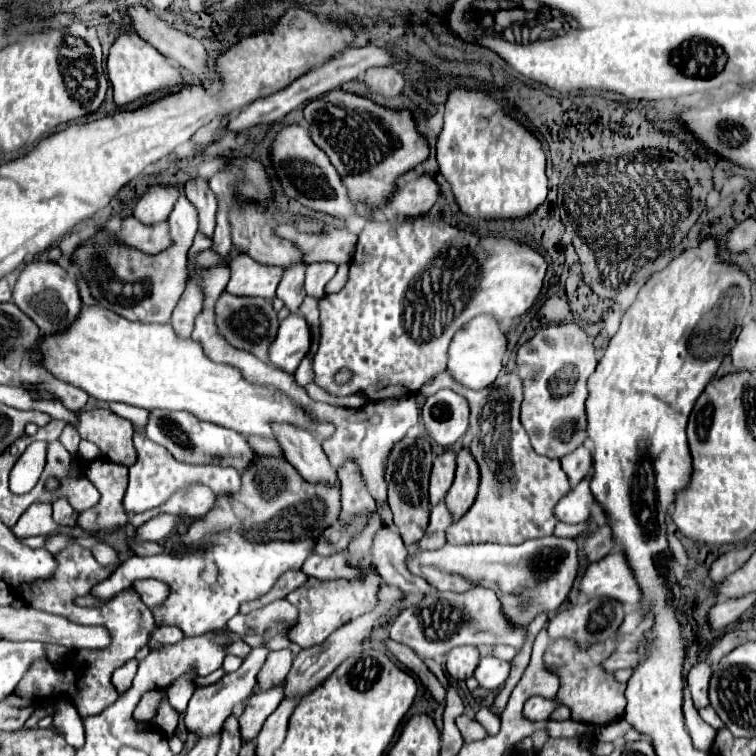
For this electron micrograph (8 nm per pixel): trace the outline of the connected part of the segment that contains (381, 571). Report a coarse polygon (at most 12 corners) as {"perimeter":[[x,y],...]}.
{"perimeter":[[393,526],[373,538],[371,564],[385,584],[427,594],[407,570],[407,546]]}

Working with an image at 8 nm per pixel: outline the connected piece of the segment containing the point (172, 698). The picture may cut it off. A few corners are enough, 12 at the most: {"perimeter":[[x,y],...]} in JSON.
{"perimeter":[[195,670],[169,684],[167,698],[177,712],[185,712],[193,696]]}

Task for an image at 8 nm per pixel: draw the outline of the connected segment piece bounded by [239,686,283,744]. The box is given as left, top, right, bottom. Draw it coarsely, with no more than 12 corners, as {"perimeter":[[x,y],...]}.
{"perimeter":[[283,686],[255,692],[239,716],[241,742],[255,742],[283,700]]}

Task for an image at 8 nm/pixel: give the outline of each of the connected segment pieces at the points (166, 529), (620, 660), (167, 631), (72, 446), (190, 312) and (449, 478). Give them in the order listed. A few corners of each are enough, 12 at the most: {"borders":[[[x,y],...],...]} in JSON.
{"borders":[[[163,514],[137,528],[141,540],[161,542],[183,518]],[[615,652],[605,660],[605,670],[615,672],[631,668],[641,656],[633,652]],[[157,627],[152,638],[161,644],[184,639],[177,627]],[[67,424],[60,442],[73,457],[72,475],[80,464],[78,446],[81,437],[73,425]],[[189,284],[171,314],[179,338],[191,338],[203,292]],[[443,452],[431,470],[429,502],[439,504],[453,484],[455,454]]]}

